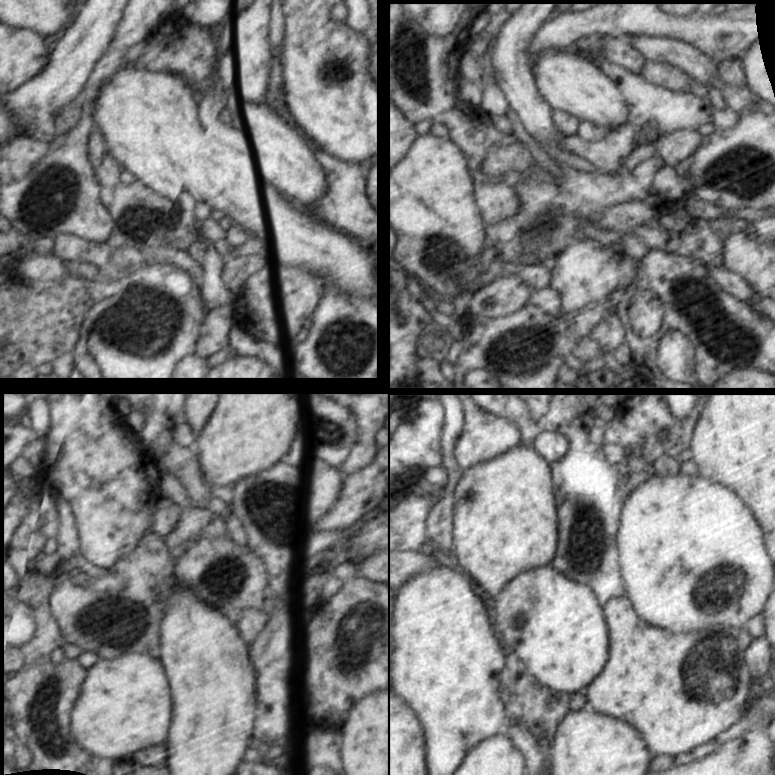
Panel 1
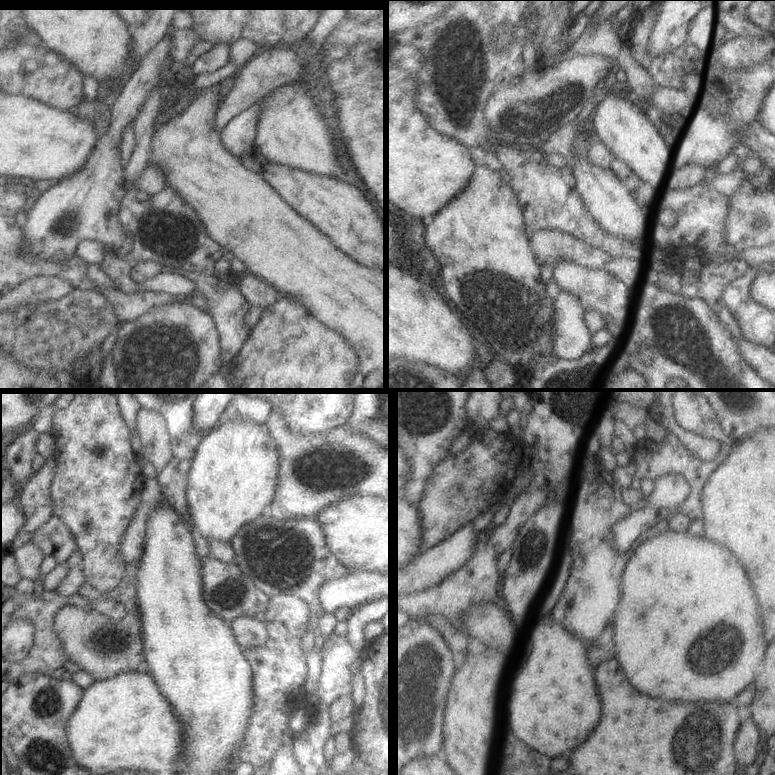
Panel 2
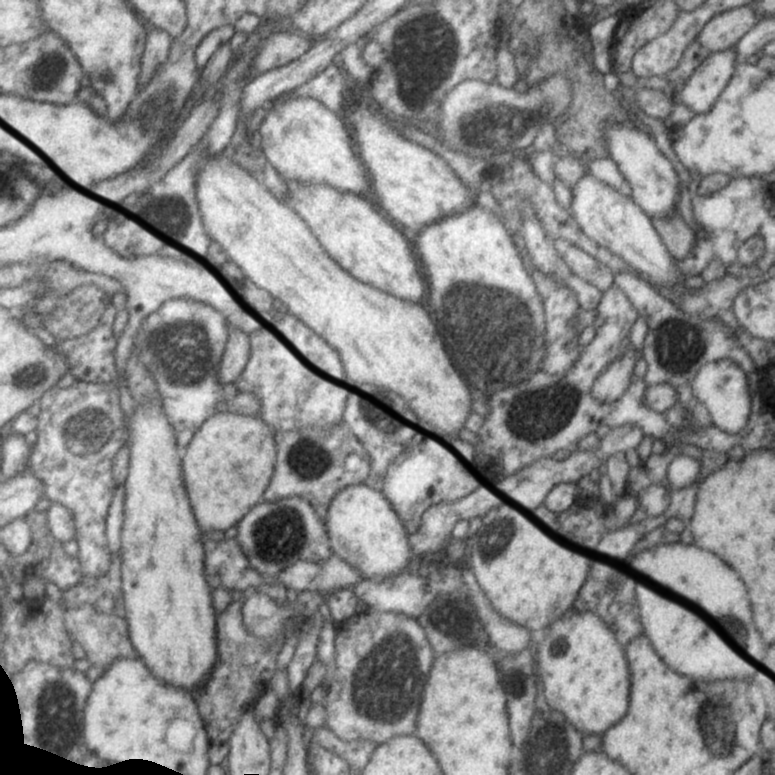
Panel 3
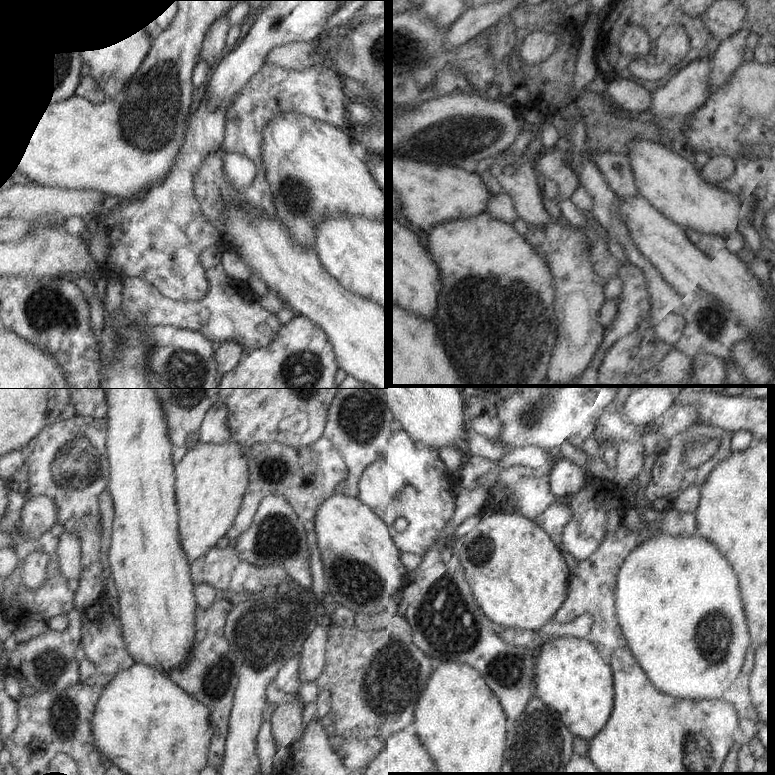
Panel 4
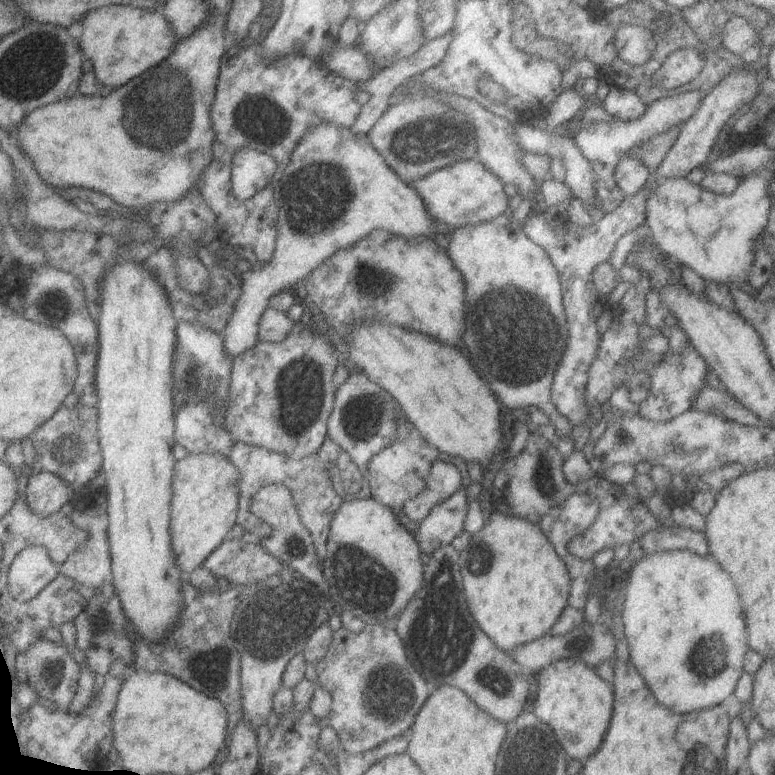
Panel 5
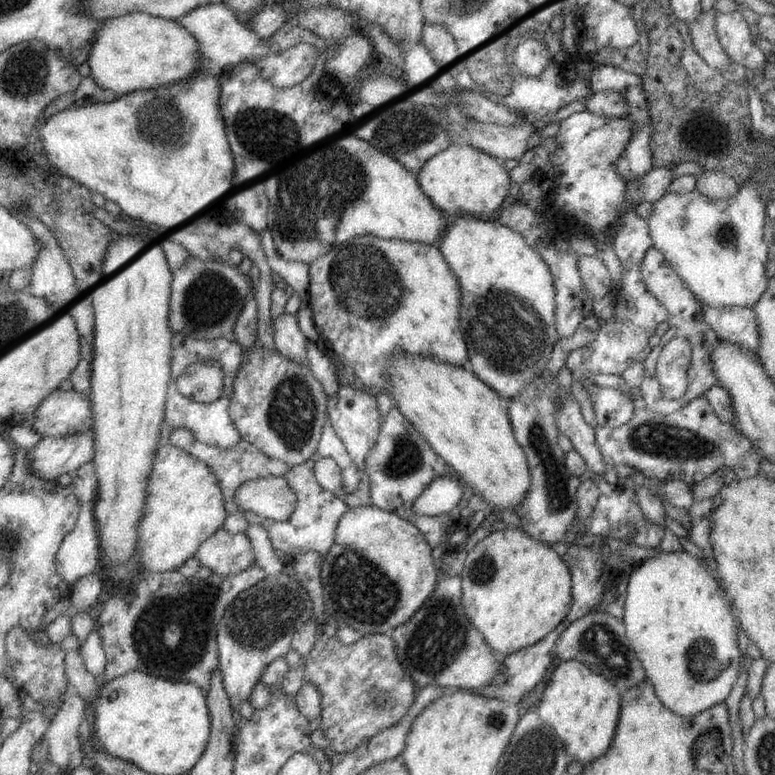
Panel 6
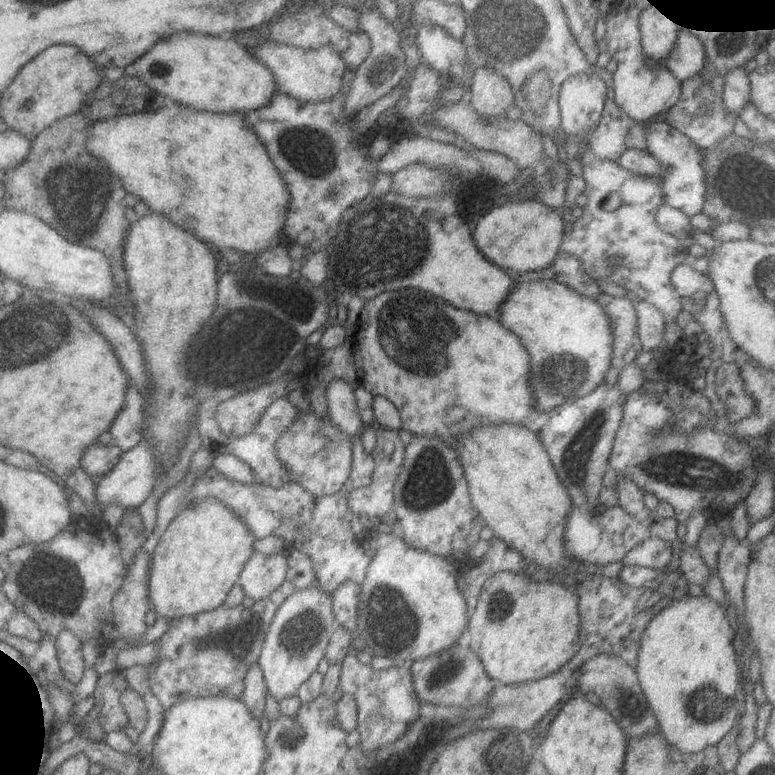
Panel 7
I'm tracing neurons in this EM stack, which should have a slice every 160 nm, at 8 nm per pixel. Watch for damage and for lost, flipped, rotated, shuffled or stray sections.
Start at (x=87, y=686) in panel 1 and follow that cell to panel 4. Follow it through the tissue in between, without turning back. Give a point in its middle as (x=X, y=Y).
(x=146, y=725)

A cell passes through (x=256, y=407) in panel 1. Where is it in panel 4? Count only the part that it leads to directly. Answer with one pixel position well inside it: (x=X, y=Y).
(x=211, y=480)

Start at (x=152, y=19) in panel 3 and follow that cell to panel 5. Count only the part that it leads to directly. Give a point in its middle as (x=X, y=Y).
(x=184, y=9)

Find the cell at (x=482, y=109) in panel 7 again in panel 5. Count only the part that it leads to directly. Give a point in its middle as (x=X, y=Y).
(x=436, y=6)

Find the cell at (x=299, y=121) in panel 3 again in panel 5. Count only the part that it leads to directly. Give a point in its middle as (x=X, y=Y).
(x=337, y=188)

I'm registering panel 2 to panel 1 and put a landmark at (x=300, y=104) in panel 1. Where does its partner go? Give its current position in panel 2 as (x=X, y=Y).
(x=347, y=156)

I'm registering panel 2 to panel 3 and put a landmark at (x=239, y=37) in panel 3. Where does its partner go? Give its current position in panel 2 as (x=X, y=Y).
(x=237, y=59)

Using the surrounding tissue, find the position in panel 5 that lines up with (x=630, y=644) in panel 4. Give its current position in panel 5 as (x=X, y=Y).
(x=633, y=651)

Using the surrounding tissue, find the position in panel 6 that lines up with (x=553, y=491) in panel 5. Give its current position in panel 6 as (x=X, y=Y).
(x=553, y=490)

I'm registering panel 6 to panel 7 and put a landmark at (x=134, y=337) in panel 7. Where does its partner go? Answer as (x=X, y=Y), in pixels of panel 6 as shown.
(x=96, y=300)

